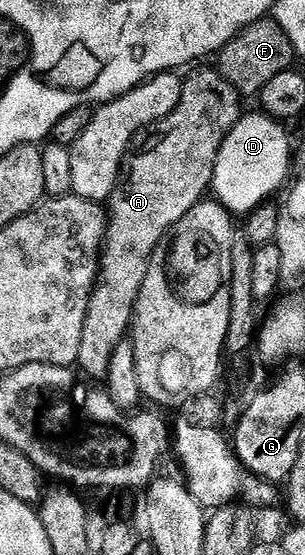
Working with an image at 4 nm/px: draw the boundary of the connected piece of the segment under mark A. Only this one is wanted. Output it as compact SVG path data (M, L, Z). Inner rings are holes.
M218 70L195 71L183 79L181 101L177 101L177 109L169 113L161 121L150 123L133 137L129 149L125 153L123 163L119 166L119 180L110 199L105 203L107 216L107 232L103 234L103 249L99 274L95 276L95 289L91 293L89 309L85 313L85 329L81 329L81 353L77 364L78 370L96 381L106 380L109 373L109 361L113 361L113 349L121 345L133 327L135 307L139 303L139 294L147 271L151 268L151 260L161 244L170 236L171 228L189 213L198 203L204 202L211 191L213 169L217 165L217 153L221 153L221 145L227 134L237 125L241 108L241 96L235 87L225 81Z

